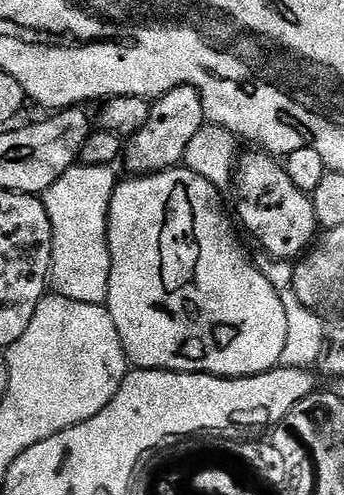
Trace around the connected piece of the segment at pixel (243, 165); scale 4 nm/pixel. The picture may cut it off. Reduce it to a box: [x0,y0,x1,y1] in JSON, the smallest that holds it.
[234,149,318,261]

